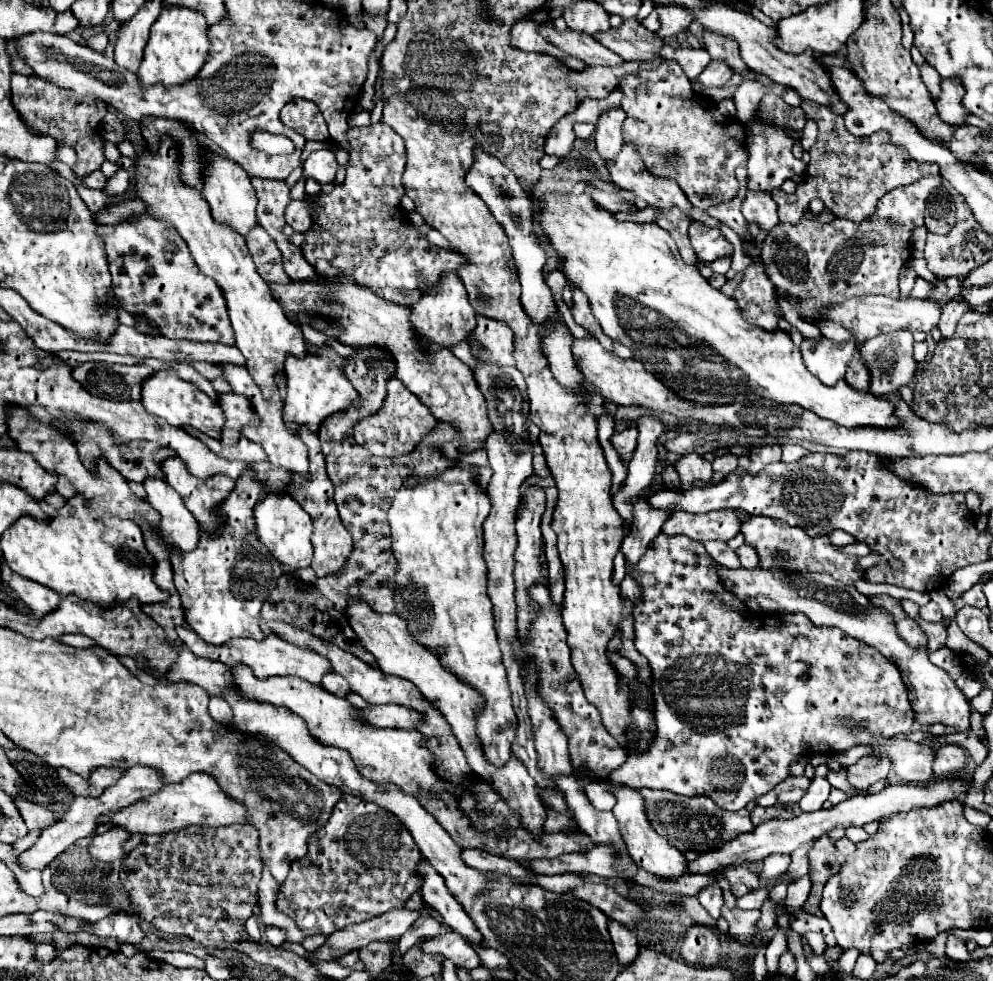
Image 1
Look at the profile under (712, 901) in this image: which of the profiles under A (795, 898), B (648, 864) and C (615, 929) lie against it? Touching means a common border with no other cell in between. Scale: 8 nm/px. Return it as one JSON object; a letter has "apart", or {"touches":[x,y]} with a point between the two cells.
{"A":"apart","B":"apart","C":"apart"}

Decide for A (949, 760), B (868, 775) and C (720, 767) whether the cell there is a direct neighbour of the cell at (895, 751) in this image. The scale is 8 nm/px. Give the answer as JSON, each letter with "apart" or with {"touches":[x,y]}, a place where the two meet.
{"A":{"touches":[933,762]},"B":{"touches":[886,756]},"C":{"touches":[886,737]}}

